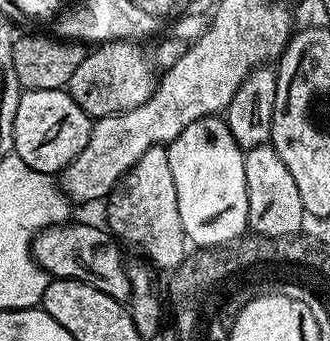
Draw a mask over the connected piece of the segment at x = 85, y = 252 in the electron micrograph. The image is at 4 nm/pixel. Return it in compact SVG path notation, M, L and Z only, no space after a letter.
M75 223L54 224L52 228L44 228L42 232L38 232L31 244L32 256L52 277L61 280L83 280L115 300L130 301L131 284L116 237L106 227Z

